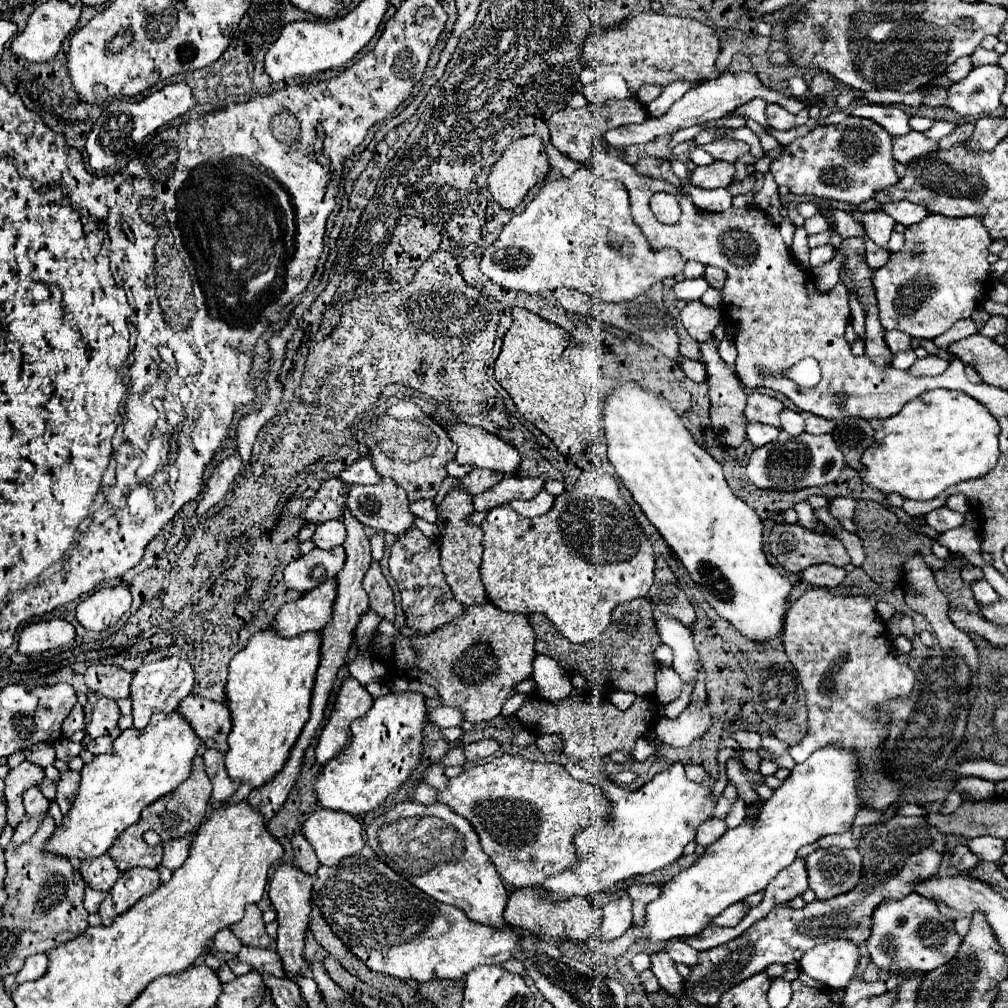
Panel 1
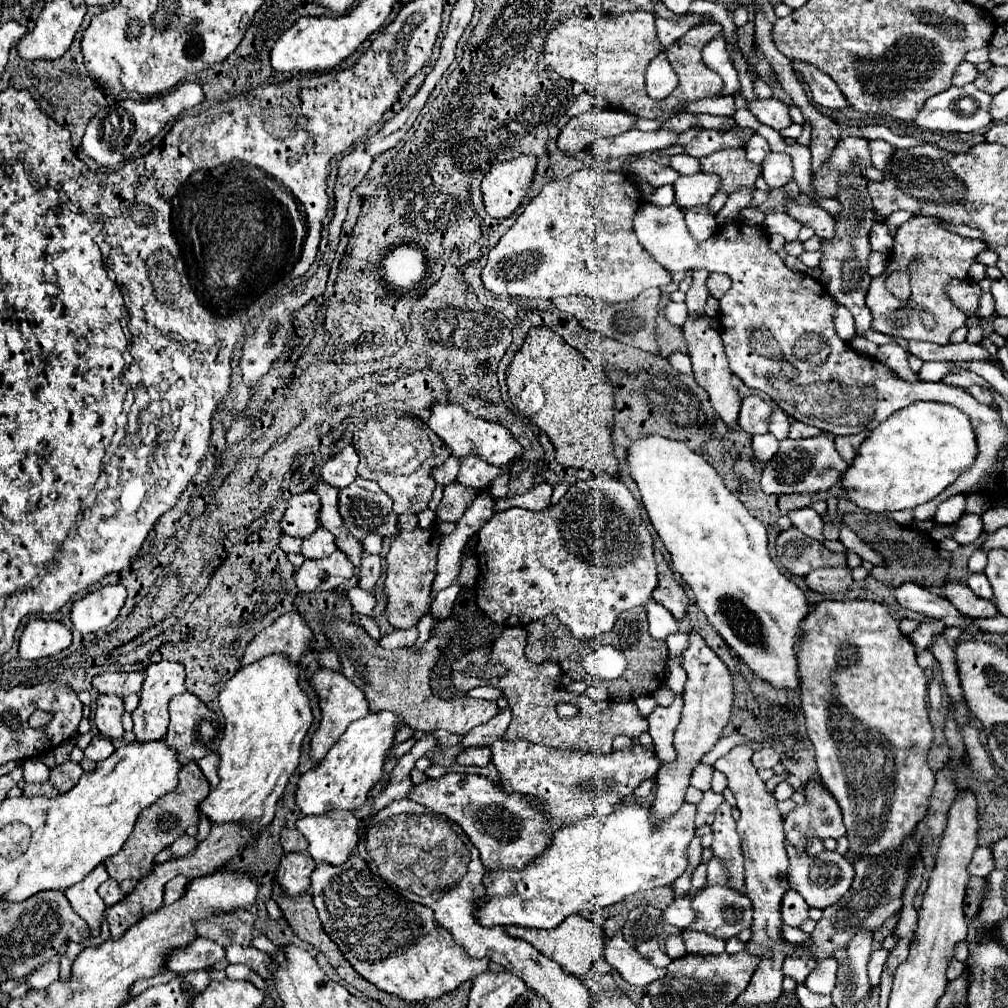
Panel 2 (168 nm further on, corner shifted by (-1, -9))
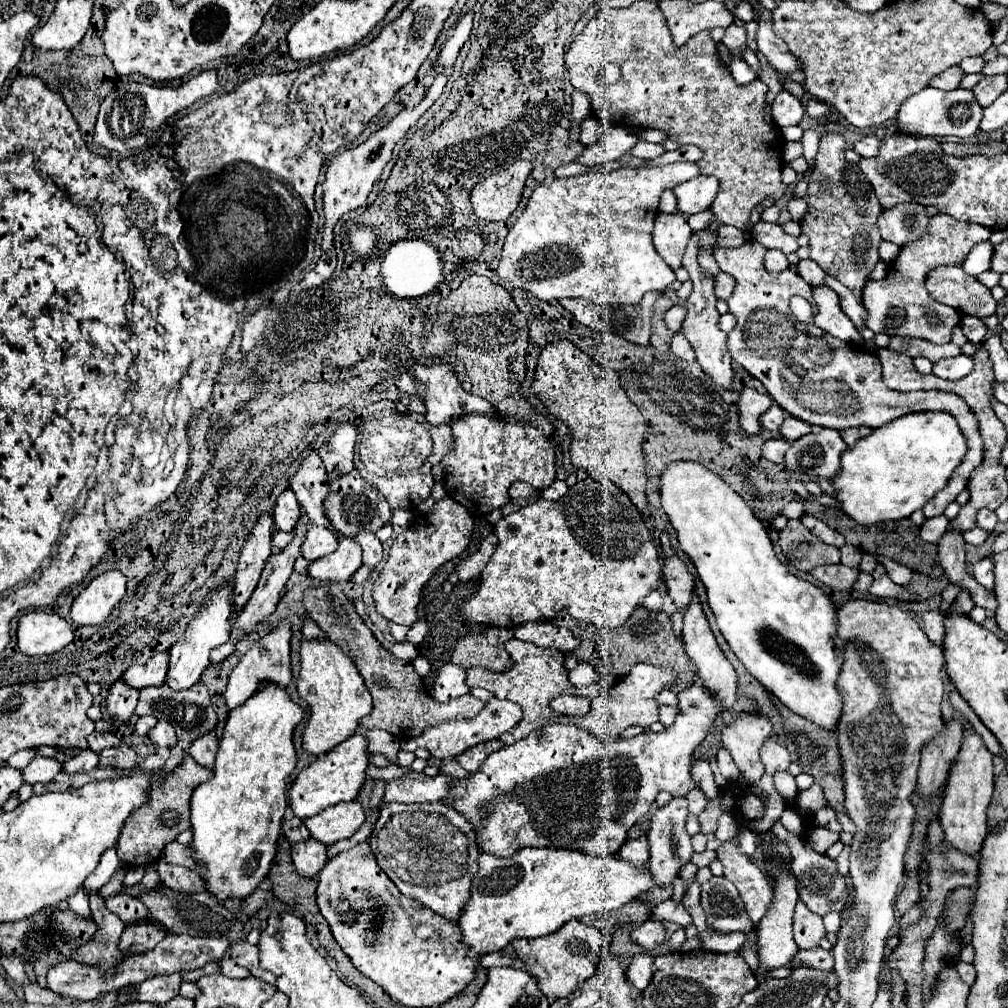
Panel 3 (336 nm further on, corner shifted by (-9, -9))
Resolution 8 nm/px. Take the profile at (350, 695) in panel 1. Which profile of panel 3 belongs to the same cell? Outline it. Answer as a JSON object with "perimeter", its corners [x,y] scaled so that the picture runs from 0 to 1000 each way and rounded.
{"perimeter":[[[326,632],[301,636],[297,660],[299,664],[295,674],[295,688],[309,703],[309,711],[301,723],[301,743],[311,749],[318,749],[354,725],[356,713],[370,703],[368,689],[360,680],[354,662],[336,644],[336,640],[328,638]]]}

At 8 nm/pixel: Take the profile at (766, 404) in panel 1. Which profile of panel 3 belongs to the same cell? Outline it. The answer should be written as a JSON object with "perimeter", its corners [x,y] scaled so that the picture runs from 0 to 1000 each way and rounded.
{"perimeter":[[[737,384],[735,392],[733,392],[733,398],[731,398],[731,408],[733,408],[733,420],[735,420],[735,426],[749,432],[755,428],[755,422],[753,422],[753,412],[757,408],[763,406],[765,402],[765,394],[759,392],[759,390],[753,390],[751,386],[747,384]]]}

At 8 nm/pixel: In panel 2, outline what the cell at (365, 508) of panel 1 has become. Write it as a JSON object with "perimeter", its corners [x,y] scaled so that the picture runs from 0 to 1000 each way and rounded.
{"perimeter":[[[354,473],[354,477],[350,477],[346,483],[338,485],[336,489],[336,509],[344,521],[344,525],[348,527],[348,531],[356,537],[360,537],[366,529],[374,529],[378,533],[388,533],[396,529],[396,521],[394,515],[396,511],[388,507],[390,497],[386,497],[386,491],[372,479],[372,477],[364,477]]]}

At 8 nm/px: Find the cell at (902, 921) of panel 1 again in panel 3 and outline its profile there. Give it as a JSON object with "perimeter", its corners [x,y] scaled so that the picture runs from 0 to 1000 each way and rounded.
{"perimeter":[[[951,953],[951,955],[949,955],[949,963],[951,963],[953,971],[955,971],[959,977],[965,977],[965,975],[967,975],[967,969],[969,969],[969,967],[967,967],[967,959],[965,959],[965,957]]]}

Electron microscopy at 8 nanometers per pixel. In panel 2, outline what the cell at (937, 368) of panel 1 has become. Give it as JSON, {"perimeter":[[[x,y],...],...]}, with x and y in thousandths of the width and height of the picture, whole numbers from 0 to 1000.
{"perimeter":[[[953,368],[953,370],[941,370],[941,372],[938,372],[936,376],[934,376],[936,380],[941,380],[941,382],[947,382],[947,384],[955,384],[955,386],[961,386],[963,382],[975,382],[975,384],[979,384],[981,386],[981,380],[977,378],[977,376],[973,376],[971,372],[967,372],[967,370],[963,370],[963,368]]]}

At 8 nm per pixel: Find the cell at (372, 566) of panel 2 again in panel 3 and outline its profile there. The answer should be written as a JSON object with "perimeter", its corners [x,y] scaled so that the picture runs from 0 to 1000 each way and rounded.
{"perimeter":[[[358,527],[358,529],[354,529],[354,539],[360,543],[360,559],[366,561],[368,564],[372,564],[372,561],[374,561],[374,559],[378,557],[378,553],[380,553],[378,537],[372,533],[372,529]]]}

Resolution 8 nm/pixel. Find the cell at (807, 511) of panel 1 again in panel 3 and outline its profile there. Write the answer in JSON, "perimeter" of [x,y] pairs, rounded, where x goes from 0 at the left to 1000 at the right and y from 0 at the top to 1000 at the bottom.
{"perimeter":[[[785,497],[775,505],[775,511],[779,511],[781,515],[793,515],[797,509],[797,497]]]}

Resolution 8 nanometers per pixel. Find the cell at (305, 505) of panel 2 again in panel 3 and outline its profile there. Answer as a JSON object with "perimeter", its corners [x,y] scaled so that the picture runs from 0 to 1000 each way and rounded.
{"perimeter":[[[283,485],[277,493],[275,493],[275,501],[271,505],[271,517],[273,523],[279,527],[291,527],[295,515],[297,515],[297,497],[291,489],[287,489],[287,485]]]}

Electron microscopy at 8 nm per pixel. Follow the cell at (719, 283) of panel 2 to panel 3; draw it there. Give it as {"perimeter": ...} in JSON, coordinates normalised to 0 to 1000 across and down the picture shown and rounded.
{"perimeter":[[[713,269],[711,275],[709,275],[709,293],[713,297],[723,297],[725,291],[727,291],[727,287],[729,287],[729,277],[725,273]]]}

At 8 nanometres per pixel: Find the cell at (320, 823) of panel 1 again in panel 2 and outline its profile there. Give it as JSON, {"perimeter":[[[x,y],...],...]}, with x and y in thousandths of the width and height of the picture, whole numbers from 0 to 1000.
{"perimeter":[[[348,805],[299,811],[295,822],[307,834],[305,844],[314,858],[340,858],[356,836],[354,813]]]}

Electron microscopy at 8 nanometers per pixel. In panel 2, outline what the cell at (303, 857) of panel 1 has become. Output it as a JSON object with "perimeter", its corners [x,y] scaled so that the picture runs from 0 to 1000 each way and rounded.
{"perimeter":[[[285,820],[279,824],[279,838],[285,846],[299,846],[305,842],[303,830],[295,822],[285,822]]]}

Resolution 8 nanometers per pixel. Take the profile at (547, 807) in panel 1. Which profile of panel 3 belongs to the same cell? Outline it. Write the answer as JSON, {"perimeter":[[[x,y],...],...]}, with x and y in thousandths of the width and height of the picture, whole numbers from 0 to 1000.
{"perimeter":[[[402,767],[382,779],[382,797],[422,797],[422,795],[445,795],[445,775],[443,769],[424,771],[420,767]]]}

